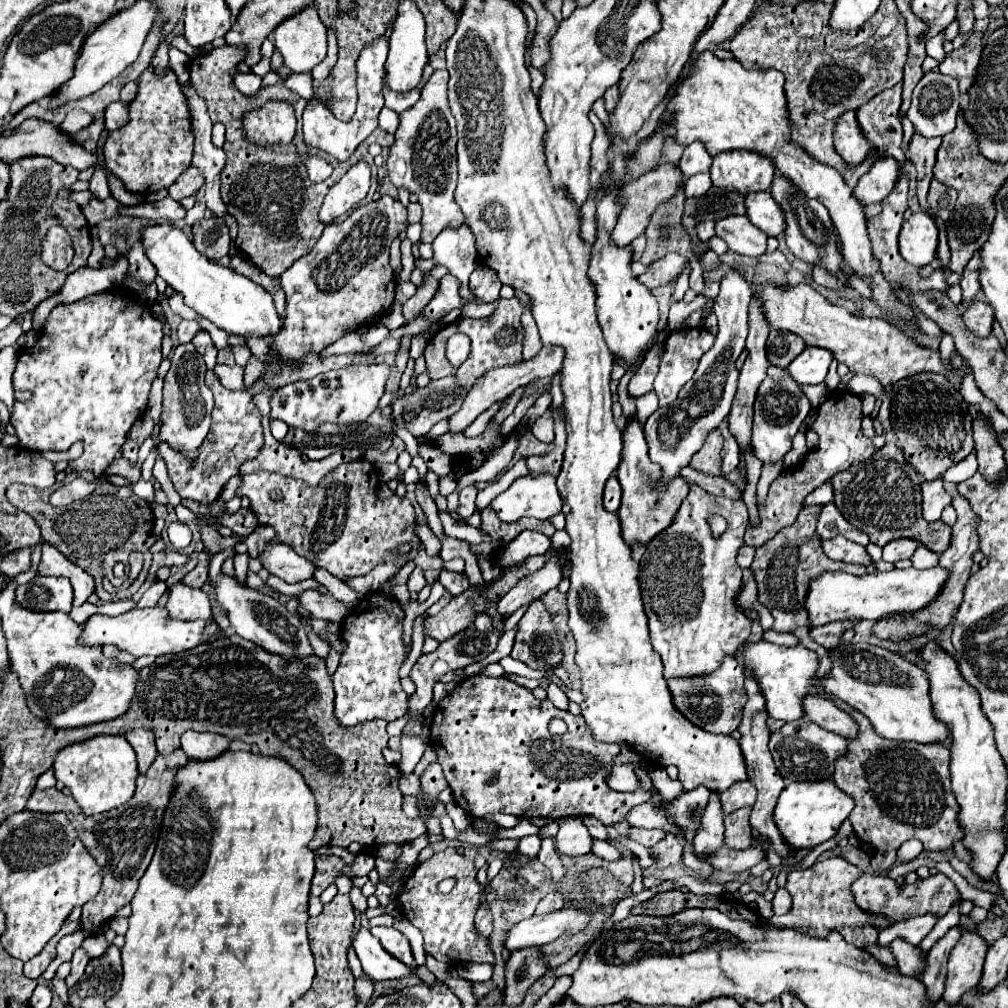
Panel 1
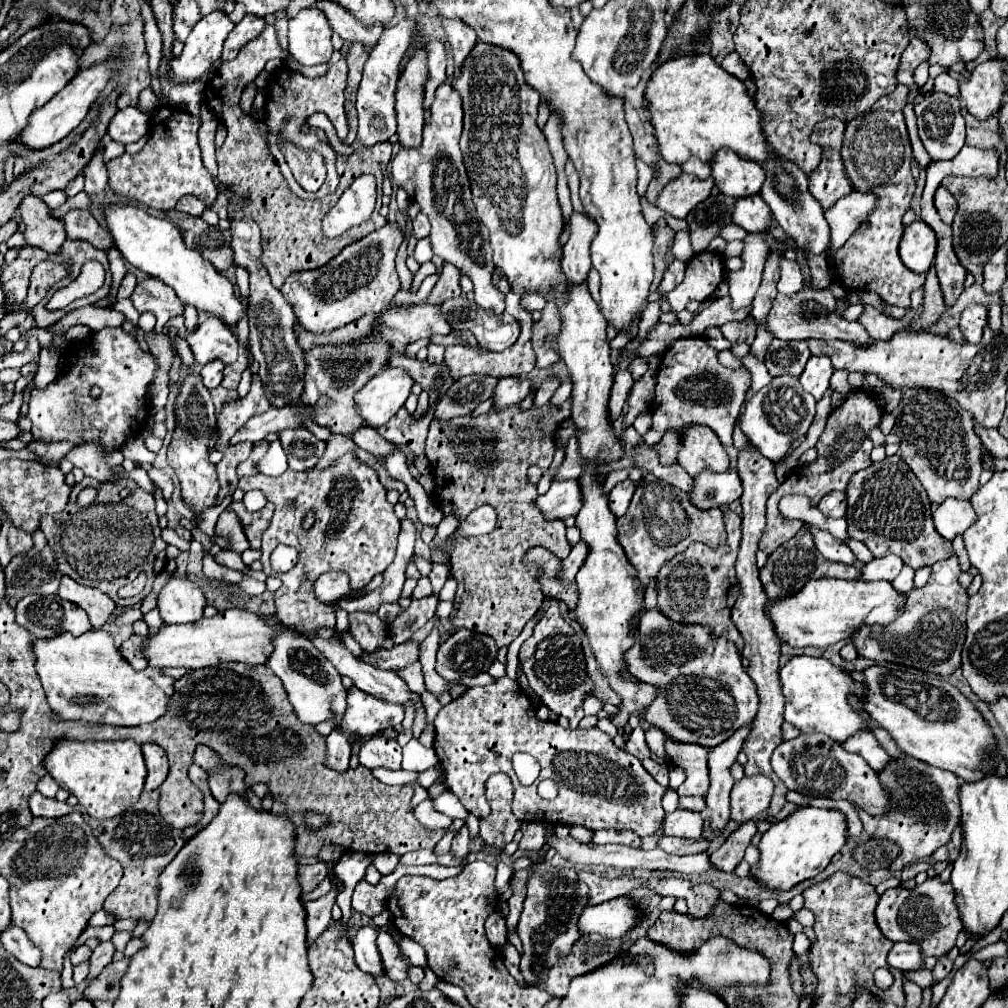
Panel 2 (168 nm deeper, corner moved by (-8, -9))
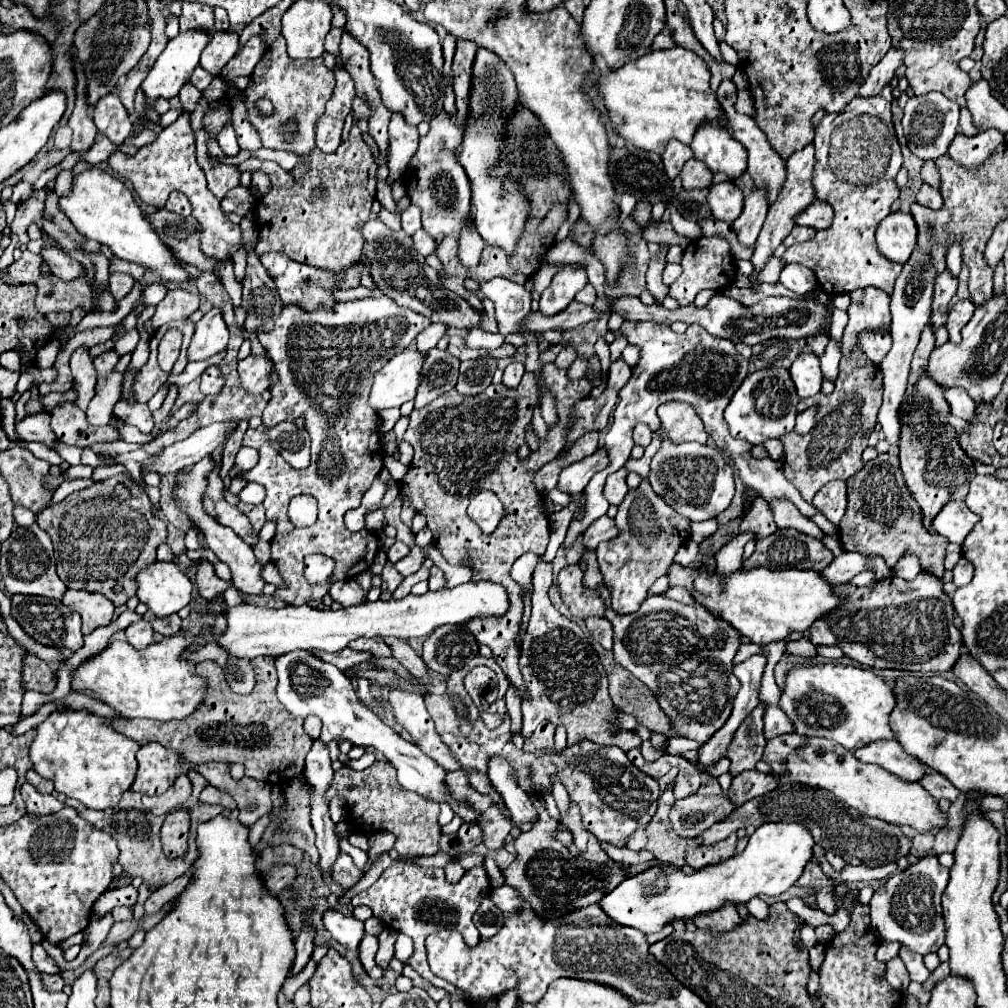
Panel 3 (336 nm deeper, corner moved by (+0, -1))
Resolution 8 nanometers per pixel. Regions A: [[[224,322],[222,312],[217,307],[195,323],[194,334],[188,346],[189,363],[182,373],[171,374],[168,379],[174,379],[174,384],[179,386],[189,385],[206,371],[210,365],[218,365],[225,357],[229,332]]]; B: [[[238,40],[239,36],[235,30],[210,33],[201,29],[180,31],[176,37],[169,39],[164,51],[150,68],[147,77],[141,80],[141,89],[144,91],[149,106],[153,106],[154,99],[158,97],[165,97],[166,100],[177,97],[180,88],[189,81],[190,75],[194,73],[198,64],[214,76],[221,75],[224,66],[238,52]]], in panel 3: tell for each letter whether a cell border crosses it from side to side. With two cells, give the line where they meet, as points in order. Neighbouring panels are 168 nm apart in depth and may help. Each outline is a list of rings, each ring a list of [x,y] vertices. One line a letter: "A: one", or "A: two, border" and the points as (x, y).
A: two, border (225, 351), (203, 360), (189, 361)
B: two, border (212, 33), (211, 38), (201, 51), (199, 63)

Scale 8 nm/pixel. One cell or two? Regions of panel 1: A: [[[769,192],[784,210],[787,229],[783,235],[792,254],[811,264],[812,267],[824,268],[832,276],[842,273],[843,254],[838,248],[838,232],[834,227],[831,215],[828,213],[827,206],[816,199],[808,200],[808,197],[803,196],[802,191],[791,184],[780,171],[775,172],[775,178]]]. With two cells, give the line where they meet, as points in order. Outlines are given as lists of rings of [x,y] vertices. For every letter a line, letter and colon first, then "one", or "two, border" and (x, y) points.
A: one

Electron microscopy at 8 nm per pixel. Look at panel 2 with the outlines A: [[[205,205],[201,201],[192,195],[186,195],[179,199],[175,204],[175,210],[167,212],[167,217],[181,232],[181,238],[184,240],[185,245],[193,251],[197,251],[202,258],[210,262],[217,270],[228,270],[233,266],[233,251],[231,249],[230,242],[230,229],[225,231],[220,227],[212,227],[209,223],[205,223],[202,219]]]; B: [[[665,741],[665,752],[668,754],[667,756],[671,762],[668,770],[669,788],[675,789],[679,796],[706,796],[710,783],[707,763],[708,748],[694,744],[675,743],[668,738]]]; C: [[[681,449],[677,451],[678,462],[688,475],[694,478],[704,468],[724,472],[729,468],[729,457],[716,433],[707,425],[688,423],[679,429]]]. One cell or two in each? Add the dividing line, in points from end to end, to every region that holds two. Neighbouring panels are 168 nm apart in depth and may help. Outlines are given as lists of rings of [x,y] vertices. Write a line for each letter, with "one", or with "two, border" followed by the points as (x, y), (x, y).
A: two, border (174, 210), (180, 210), (193, 217), (201, 218)
B: two, border (670, 765), (679, 766), (685, 775), (685, 779), (677, 787), (677, 790)
C: one

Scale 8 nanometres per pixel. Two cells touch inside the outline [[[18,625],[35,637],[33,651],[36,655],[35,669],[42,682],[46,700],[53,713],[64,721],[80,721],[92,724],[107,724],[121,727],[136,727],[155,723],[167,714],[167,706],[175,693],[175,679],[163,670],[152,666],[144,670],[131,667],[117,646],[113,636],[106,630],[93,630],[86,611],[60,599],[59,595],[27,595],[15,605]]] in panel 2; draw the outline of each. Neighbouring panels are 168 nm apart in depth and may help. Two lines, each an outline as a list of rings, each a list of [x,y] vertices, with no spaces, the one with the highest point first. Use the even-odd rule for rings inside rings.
[[[27,595],[15,605],[18,625],[38,639],[53,639],[62,634],[76,637],[93,630],[86,611],[60,599],[59,595]]]
[[[90,630],[76,637],[58,635],[33,642],[35,669],[53,713],[64,721],[80,721],[121,727],[155,723],[167,714],[175,693],[175,679],[152,666],[144,670],[131,667],[106,630]]]

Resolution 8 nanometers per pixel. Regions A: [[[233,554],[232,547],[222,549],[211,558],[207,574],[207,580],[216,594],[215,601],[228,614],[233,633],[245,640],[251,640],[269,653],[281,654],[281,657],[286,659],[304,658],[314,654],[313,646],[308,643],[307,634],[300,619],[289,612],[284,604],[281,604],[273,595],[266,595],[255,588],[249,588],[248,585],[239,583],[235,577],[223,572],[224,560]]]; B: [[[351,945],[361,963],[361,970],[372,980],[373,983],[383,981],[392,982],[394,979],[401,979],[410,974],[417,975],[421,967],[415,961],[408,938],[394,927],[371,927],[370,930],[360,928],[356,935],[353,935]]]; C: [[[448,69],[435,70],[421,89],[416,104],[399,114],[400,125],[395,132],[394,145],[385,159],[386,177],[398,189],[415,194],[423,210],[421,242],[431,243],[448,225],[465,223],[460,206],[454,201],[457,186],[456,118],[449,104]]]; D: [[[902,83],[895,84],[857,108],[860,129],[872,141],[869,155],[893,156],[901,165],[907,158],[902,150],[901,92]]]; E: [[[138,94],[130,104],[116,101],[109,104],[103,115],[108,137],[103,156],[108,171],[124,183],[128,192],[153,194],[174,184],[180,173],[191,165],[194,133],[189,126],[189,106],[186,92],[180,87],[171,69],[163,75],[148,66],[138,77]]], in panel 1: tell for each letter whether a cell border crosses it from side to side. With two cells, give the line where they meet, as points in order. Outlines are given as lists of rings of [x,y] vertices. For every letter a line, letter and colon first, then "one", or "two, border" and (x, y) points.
A: one
B: two, border (370, 930), (379, 943), (394, 956), (407, 965), (417, 963)
C: one
D: one
E: two, border (127, 105), (127, 121), (123, 125), (108, 131)

